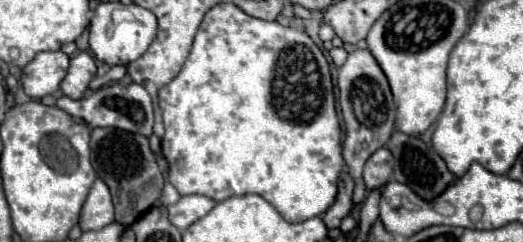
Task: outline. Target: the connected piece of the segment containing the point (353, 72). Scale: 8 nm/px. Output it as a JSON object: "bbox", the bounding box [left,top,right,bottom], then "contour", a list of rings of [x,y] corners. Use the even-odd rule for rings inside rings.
{"bbox":[338,50,394,206],"contour":[[[352,50],[348,54],[348,60],[338,70],[338,88],[340,88],[340,106],[342,116],[346,124],[346,140],[344,140],[344,162],[348,166],[348,174],[356,182],[354,190],[354,206],[362,204],[366,198],[366,186],[362,180],[362,168],[366,160],[382,148],[392,132],[394,132],[394,100],[388,86],[388,80],[378,66],[376,58],[370,54],[370,50]]]}

